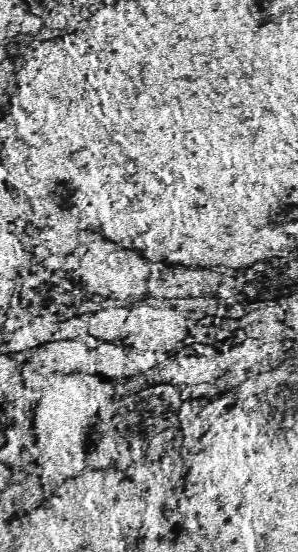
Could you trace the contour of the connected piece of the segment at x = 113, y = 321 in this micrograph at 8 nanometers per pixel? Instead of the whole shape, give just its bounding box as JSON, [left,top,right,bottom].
[89,309,127,341]

